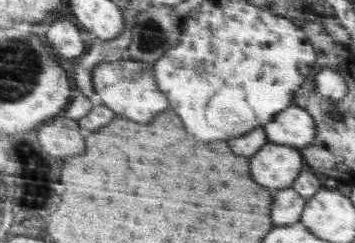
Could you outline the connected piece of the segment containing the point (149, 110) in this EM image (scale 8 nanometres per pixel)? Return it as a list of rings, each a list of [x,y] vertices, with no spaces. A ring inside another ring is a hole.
[[[118,60],[98,64],[92,73],[92,85],[98,103],[114,111],[118,117],[128,117],[138,123],[150,123],[160,111],[170,107],[166,95],[154,80],[154,68],[140,60]]]

